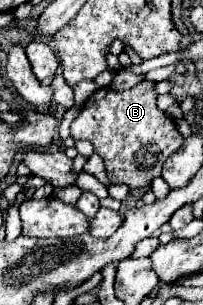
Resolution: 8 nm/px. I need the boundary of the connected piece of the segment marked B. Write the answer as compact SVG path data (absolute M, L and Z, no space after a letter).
M140 83L128 91L98 89L72 121L70 133L74 139L86 139L94 145L94 153L104 159L110 183L124 183L130 189L148 187L154 177L160 177L164 161L184 143L174 121L156 107L154 83Z

